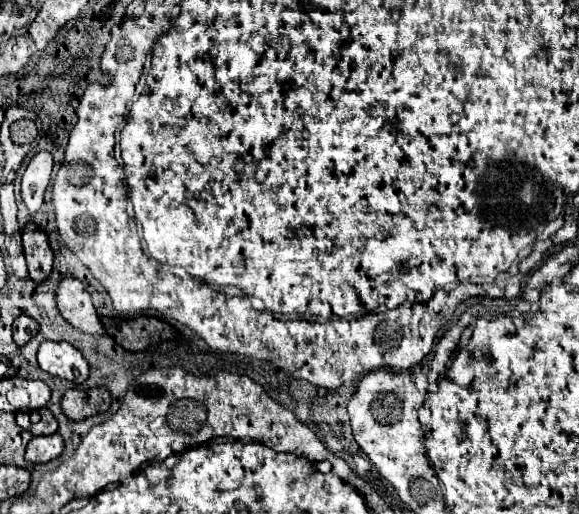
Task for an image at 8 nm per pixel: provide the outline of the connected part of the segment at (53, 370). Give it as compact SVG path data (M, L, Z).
M45 340L39 346L37 360L39 360L41 370L45 370L57 378L63 378L63 380L69 380L75 384L83 384L89 378L87 360L69 342Z

